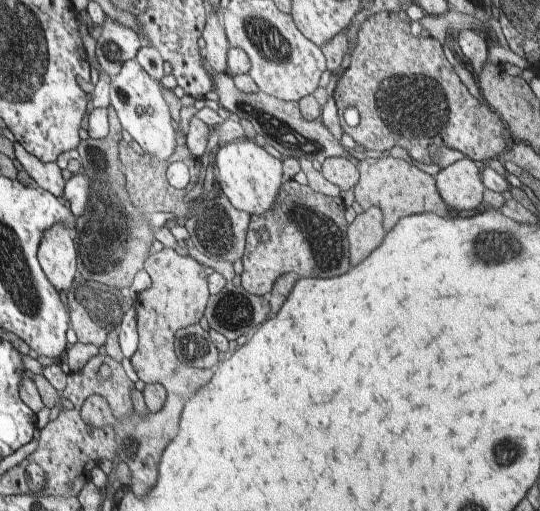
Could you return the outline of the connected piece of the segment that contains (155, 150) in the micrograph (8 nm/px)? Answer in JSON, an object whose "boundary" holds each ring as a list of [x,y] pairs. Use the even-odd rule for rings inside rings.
{"boundary":[[[136,59],[127,60],[122,65],[121,71],[112,77],[110,87],[110,105],[117,112],[122,128],[132,136],[137,149],[161,161],[167,160],[177,146],[176,129],[173,128],[172,115],[162,96],[162,87]]]}

